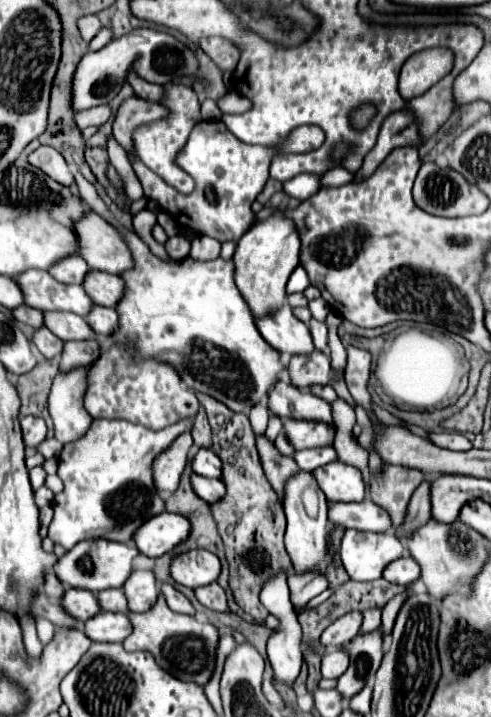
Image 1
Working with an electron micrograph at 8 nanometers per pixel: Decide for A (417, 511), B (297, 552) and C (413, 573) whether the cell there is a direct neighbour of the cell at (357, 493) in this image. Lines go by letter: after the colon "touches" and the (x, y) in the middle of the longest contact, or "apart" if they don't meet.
A: apart
B: touches (324, 494)
C: apart

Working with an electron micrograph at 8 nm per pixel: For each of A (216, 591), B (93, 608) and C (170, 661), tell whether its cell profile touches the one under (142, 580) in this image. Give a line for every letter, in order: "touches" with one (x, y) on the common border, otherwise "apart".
A: apart
B: apart
C: touches (147, 610)

